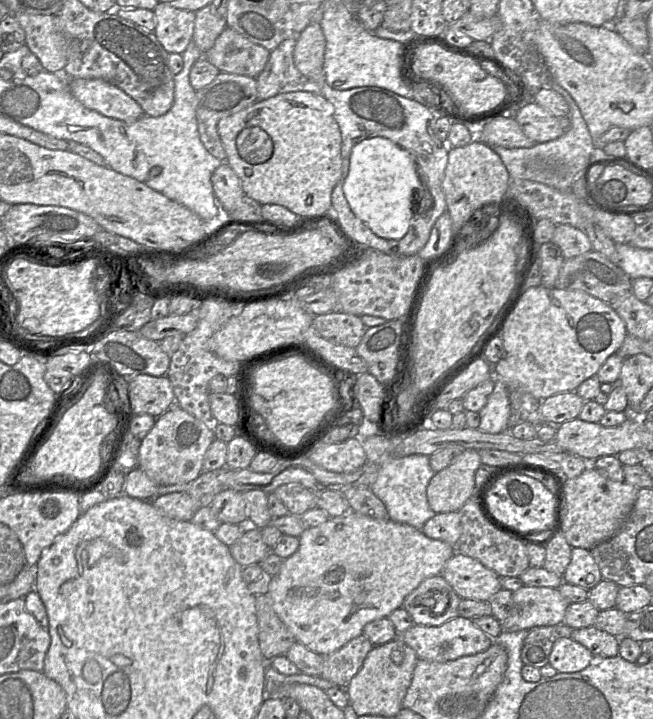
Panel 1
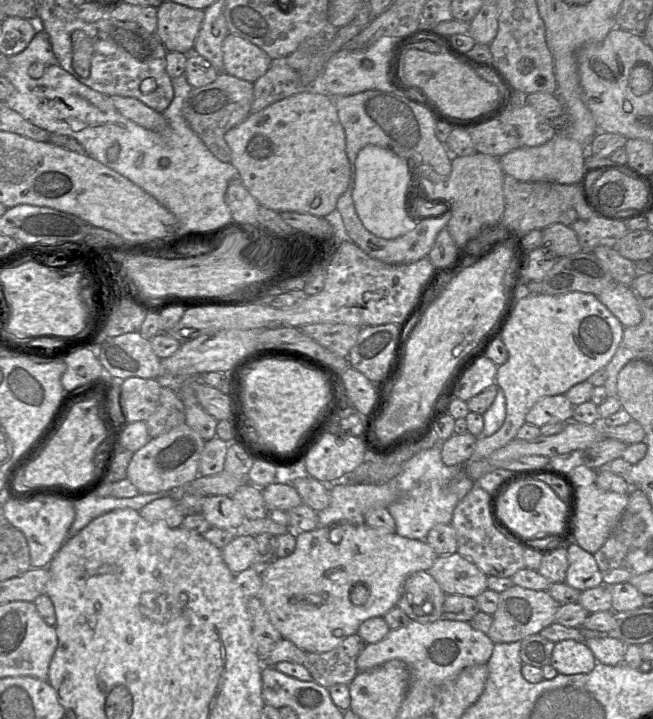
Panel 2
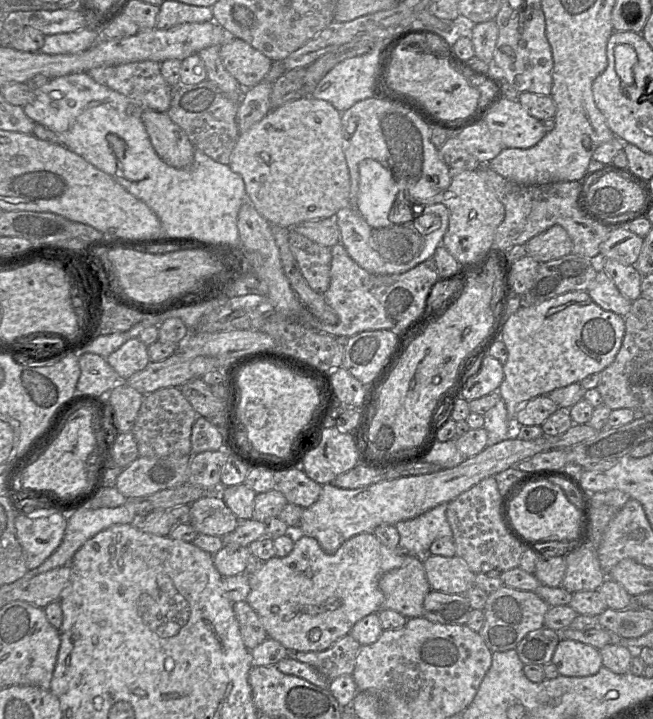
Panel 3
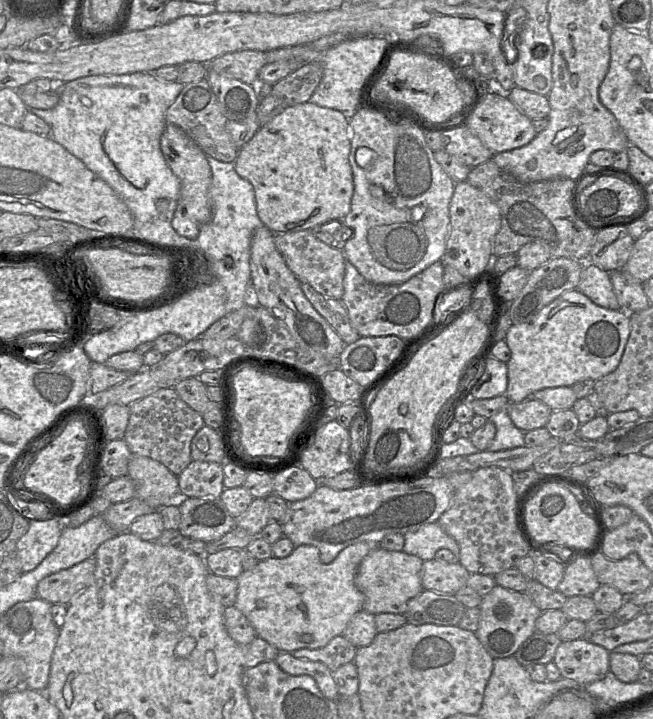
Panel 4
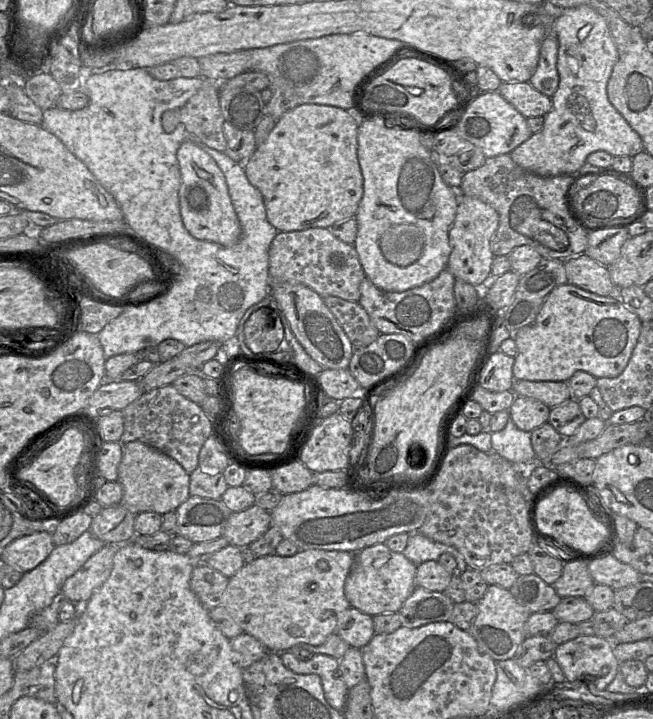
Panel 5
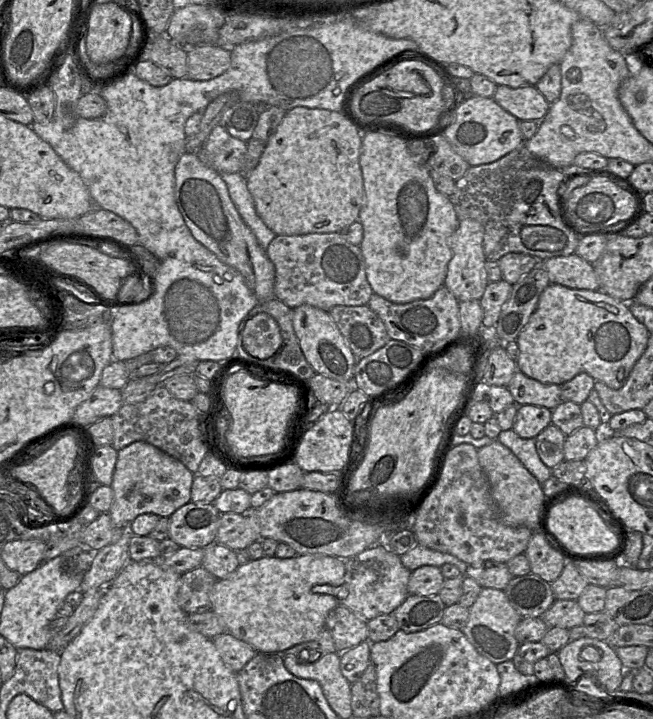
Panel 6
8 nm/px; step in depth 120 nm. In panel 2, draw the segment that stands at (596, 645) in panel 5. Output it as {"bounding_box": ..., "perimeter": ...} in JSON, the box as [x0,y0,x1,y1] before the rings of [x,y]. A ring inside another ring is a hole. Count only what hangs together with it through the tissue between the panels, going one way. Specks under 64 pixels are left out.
{"bounding_box":[550,640,597,675],"perimeter":[[[563,640],[555,643],[550,664],[558,674],[572,675],[591,672],[597,661],[583,640]]]}

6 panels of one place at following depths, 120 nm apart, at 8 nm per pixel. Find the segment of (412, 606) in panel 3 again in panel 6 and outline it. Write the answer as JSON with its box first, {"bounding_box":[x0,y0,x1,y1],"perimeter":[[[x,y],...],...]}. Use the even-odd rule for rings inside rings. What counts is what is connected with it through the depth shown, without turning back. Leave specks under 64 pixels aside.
{"bounding_box":[337,543,412,621],"perimeter":[[[385,543],[375,544],[343,560],[345,560],[346,569],[345,583],[340,587],[337,597],[340,599],[340,604],[348,607],[363,619],[369,621],[382,614],[391,614],[409,595],[408,582],[412,572],[403,565],[400,556],[392,552]]]}

